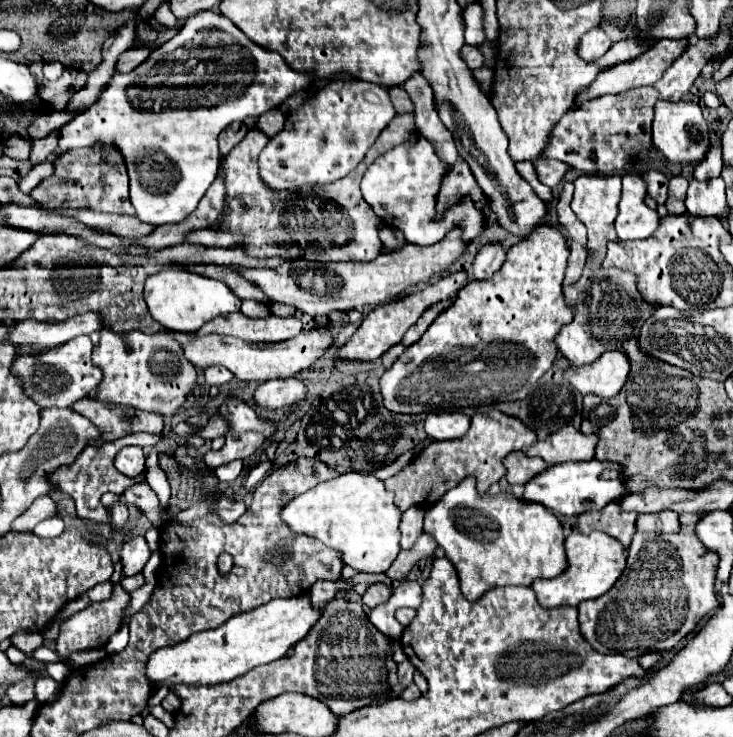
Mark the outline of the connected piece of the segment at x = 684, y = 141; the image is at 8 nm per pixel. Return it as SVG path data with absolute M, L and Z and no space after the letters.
M658 100L654 104L654 122L652 122L652 142L670 162L690 162L696 164L704 158L710 148L708 126L702 116L702 110L696 102L668 102Z

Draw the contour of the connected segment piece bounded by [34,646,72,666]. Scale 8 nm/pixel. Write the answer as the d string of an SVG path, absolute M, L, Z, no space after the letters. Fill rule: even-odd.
M40 646L40 648L34 652L34 658L38 658L40 662L64 662L64 664L72 666L72 662L70 662L68 658L58 656L54 650L50 650L50 648L46 648L46 646Z

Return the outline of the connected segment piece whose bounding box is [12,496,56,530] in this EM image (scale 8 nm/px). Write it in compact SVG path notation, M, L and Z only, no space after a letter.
M42 496L32 502L32 506L12 522L14 530L34 530L34 526L56 514L56 504L50 496Z

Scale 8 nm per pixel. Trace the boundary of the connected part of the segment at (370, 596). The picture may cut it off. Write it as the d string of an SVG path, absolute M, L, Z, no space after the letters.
M372 584L372 586L368 586L366 594L362 596L362 602L368 608L376 608L378 604L384 604L384 600L390 598L390 594L392 592L388 590L388 586L384 586L384 584Z

